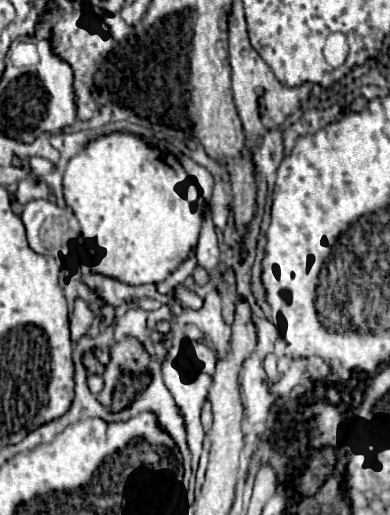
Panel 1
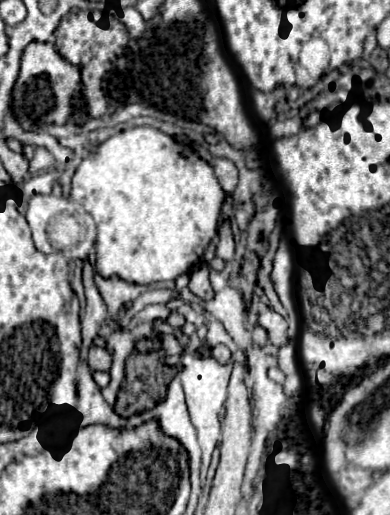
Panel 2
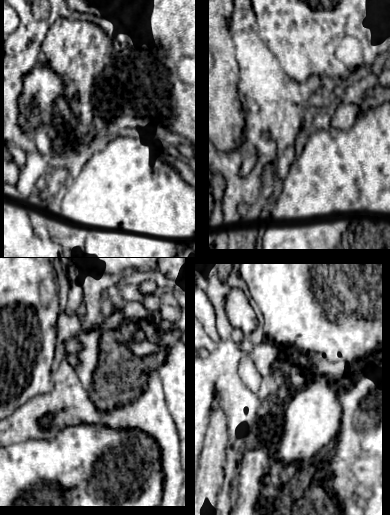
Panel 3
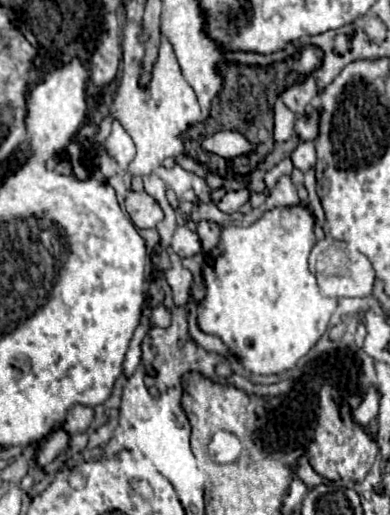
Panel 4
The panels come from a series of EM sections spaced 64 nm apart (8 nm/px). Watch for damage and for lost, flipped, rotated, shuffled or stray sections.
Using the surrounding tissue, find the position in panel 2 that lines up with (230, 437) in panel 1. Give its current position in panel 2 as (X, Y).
(243, 433)

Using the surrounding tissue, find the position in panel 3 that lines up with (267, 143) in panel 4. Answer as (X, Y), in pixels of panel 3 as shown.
(101, 343)

